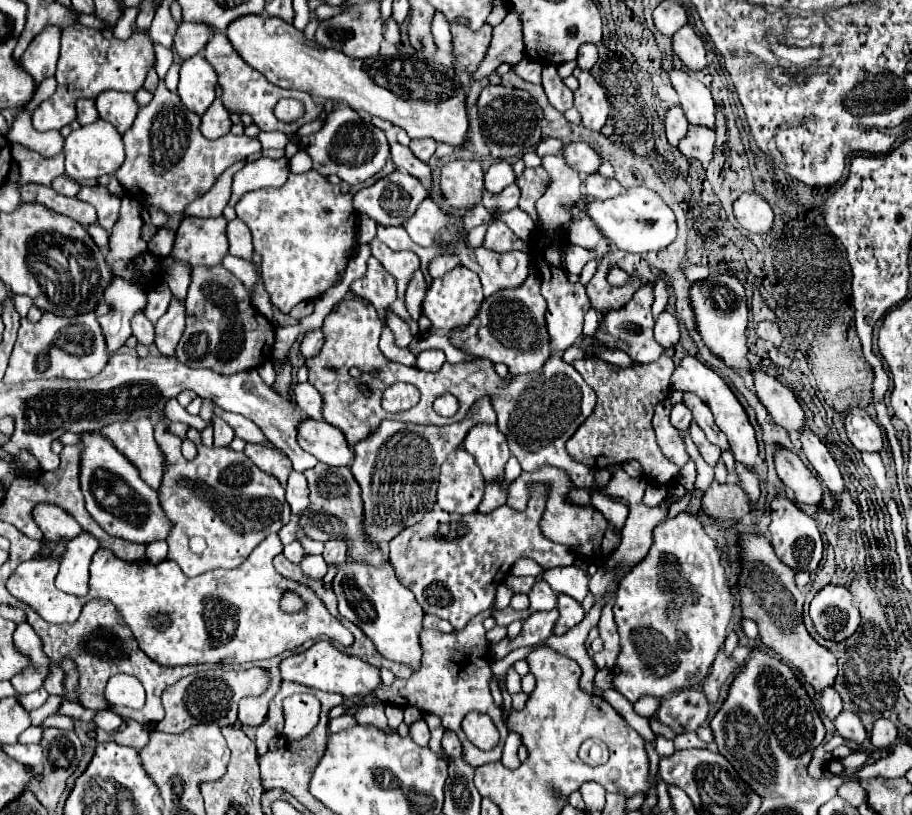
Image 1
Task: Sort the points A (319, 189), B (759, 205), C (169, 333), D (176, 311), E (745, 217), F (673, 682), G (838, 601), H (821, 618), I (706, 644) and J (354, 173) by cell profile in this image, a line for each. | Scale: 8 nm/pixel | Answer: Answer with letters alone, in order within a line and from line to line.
A
B E
C D
F I
G H
J

